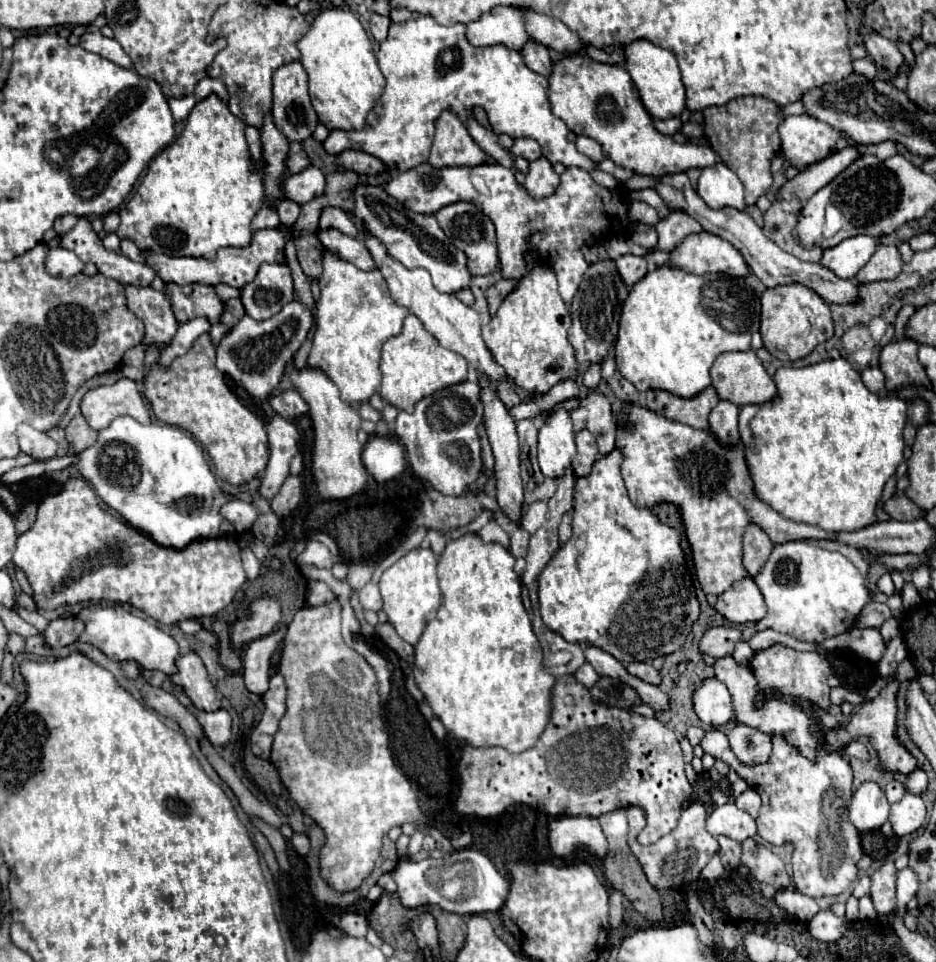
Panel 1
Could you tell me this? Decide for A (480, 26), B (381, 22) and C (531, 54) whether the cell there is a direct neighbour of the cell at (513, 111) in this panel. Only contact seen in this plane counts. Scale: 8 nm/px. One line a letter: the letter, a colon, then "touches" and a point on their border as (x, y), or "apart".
A: touches (488, 45)
B: touches (387, 33)
C: touches (531, 68)

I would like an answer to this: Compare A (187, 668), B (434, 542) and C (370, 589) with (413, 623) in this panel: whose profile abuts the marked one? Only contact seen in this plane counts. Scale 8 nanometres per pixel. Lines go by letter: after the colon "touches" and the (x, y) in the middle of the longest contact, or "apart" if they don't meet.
A: apart
B: touches (430, 550)
C: touches (382, 600)

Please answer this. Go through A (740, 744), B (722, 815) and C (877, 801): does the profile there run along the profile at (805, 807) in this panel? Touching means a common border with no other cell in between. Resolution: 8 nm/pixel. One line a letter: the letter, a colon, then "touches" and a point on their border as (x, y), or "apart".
A: touches (740, 760)
B: touches (756, 825)
C: touches (848, 815)

